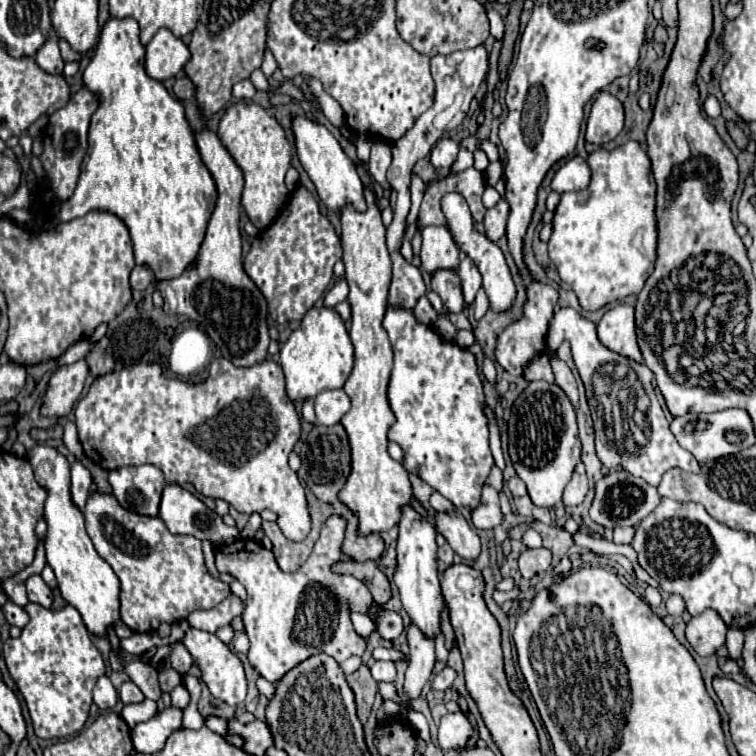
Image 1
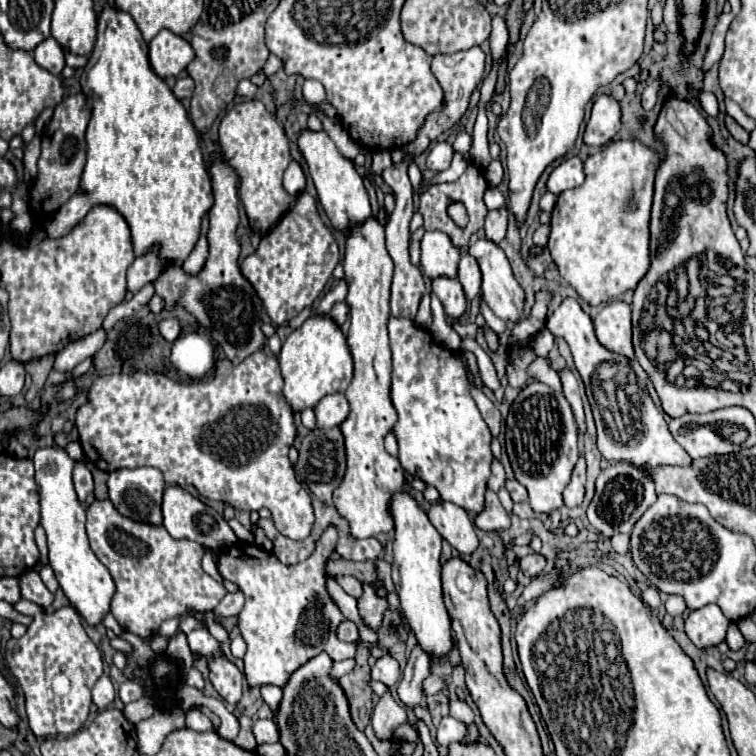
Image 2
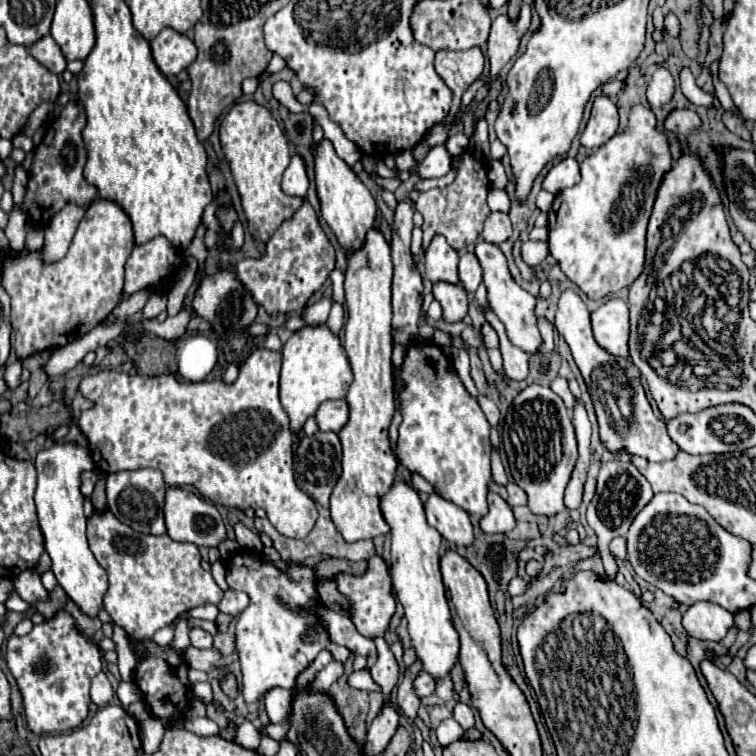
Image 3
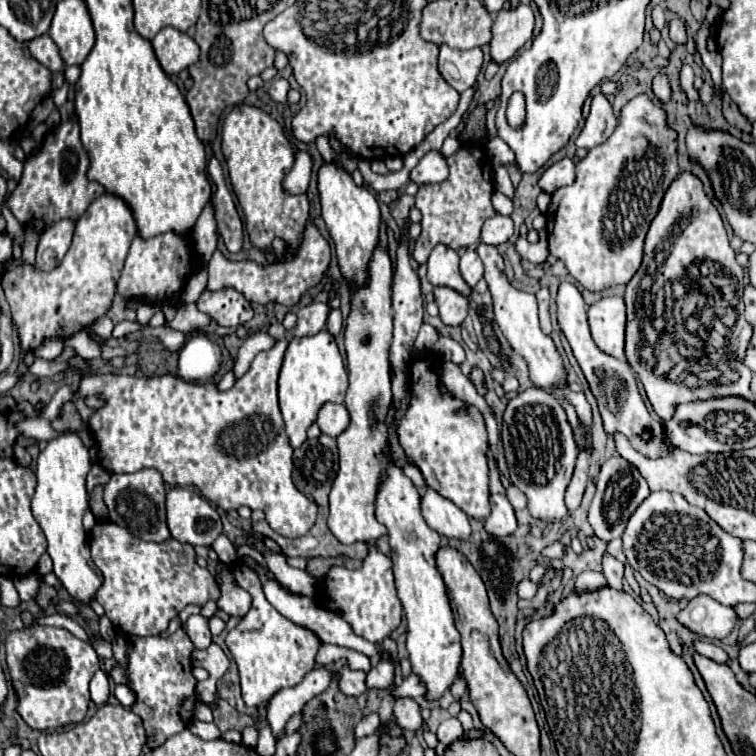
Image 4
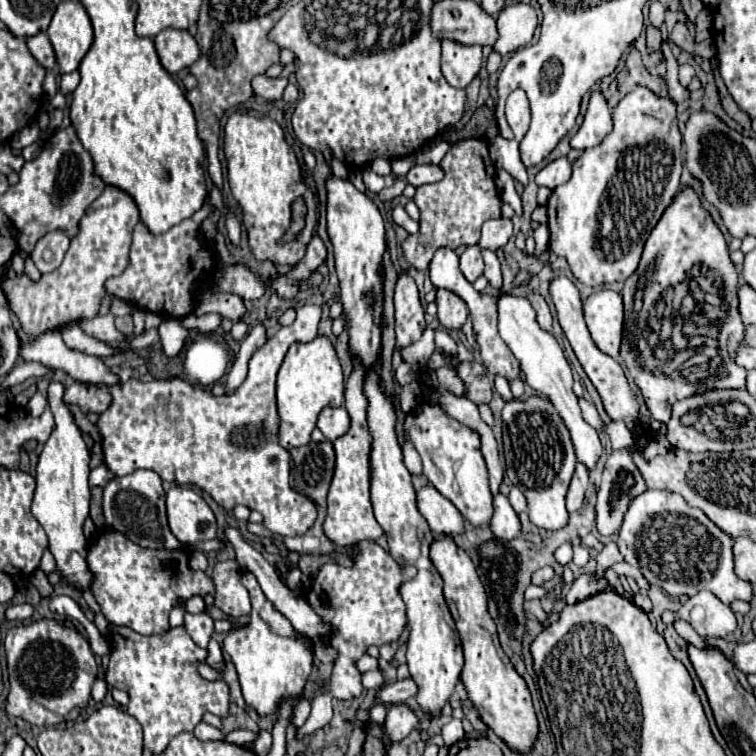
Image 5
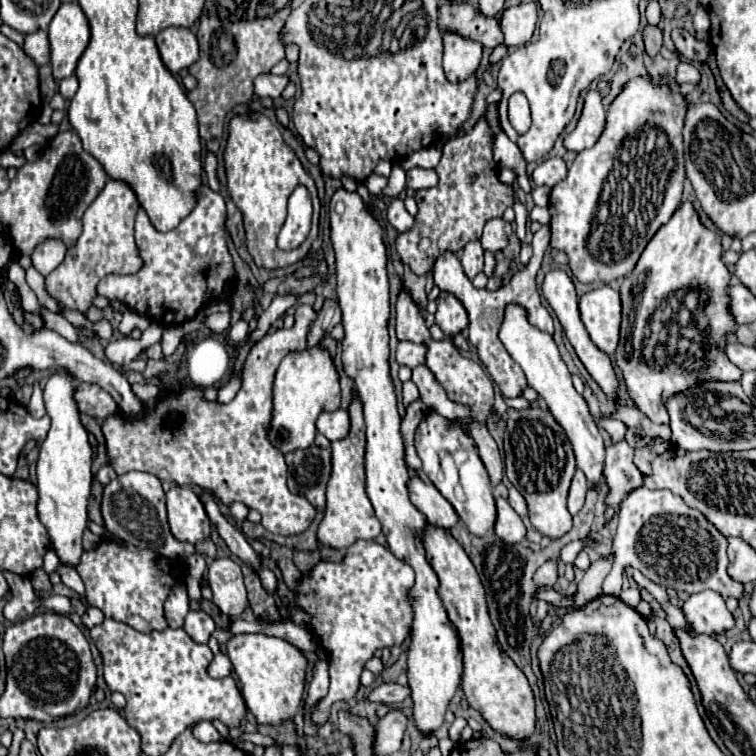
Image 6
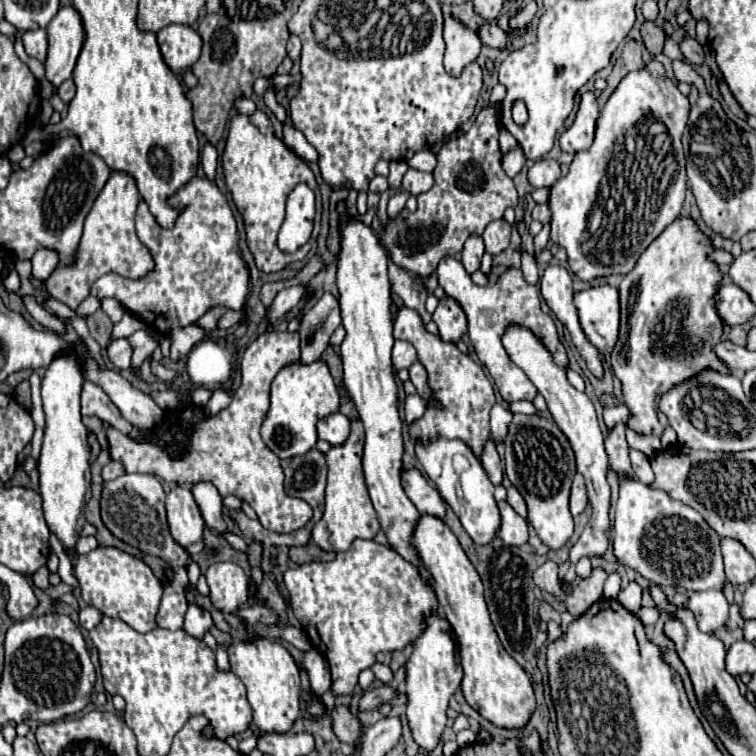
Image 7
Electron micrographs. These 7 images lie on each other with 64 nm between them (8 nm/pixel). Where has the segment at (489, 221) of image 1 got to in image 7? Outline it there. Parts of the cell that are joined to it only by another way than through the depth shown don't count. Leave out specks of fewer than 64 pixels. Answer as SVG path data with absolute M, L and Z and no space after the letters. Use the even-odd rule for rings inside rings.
M494 220L486 226L482 238L486 244L486 252L488 254L500 254L508 248L510 244L510 230L512 226L506 220Z

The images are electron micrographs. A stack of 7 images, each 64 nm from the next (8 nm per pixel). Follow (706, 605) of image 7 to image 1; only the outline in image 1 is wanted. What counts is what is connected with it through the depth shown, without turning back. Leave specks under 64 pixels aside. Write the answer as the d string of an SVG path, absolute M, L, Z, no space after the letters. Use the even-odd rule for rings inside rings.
M708 608L702 614L692 616L692 620L686 624L686 638L700 656L708 656L724 644L726 630L728 626L720 618L720 614Z

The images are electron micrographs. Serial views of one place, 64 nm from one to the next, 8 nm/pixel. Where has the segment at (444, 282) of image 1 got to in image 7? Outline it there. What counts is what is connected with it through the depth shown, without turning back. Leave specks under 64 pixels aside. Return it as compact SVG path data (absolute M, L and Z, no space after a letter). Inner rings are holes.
M444 296L432 314L432 320L438 326L438 336L444 342L456 344L466 334L466 314L462 314L462 308L454 298Z

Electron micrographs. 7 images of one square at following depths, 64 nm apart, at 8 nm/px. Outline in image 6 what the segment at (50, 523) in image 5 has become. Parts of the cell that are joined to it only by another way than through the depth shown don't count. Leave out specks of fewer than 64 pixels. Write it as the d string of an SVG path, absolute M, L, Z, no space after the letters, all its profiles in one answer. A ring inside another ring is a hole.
M66 370L52 374L44 388L46 414L52 420L52 426L40 446L38 456L38 516L46 526L52 546L60 562L76 566L82 556L82 534L88 524L88 498L90 498L90 464L92 464L92 446L88 442L88 432L80 422L80 412L74 400L74 376Z

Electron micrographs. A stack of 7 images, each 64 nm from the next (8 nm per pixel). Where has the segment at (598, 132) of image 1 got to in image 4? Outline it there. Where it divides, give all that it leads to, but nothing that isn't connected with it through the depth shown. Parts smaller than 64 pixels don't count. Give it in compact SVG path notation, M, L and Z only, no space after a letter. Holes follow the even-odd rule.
M596 94L592 98L592 108L586 118L584 130L576 138L576 146L590 150L602 144L606 138L610 138L616 124L618 124L618 118L614 116L608 98L604 94Z

